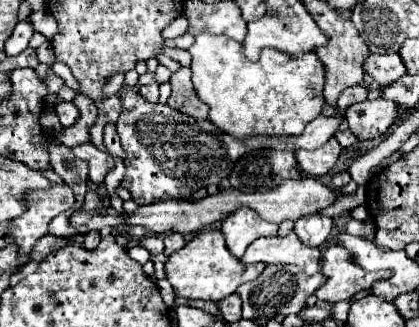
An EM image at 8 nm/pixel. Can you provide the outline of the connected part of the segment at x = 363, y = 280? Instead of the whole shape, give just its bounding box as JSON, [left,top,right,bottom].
[315,245,391,301]

